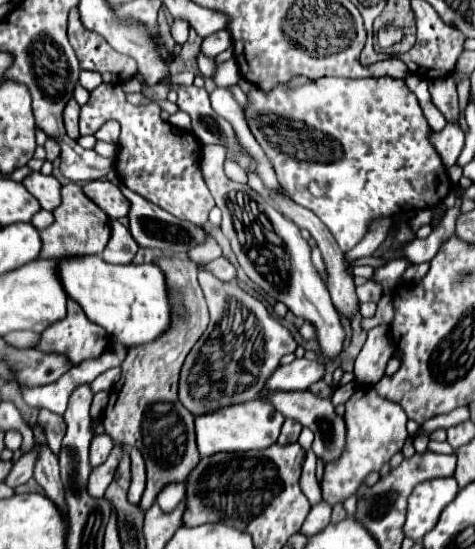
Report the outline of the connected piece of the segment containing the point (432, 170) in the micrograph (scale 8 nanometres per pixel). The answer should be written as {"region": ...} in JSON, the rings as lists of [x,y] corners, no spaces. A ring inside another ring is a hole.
{"region":[[[388,76],[376,80],[294,78],[292,84],[278,86],[268,94],[252,86],[252,90],[248,92],[248,100],[248,126],[266,152],[268,160],[272,162],[278,182],[296,204],[312,210],[326,224],[344,252],[352,250],[360,242],[360,238],[364,238],[368,222],[374,216],[394,216],[404,210],[434,208],[450,190],[446,168],[428,140],[430,126],[422,116],[422,108],[418,106],[416,96],[406,88],[404,80]],[[372,148],[376,150],[374,156],[364,152]],[[310,182],[316,182],[320,188],[324,188],[324,196],[314,196],[308,190]]]}

